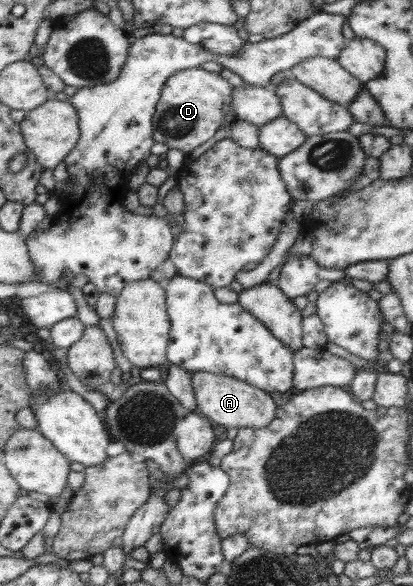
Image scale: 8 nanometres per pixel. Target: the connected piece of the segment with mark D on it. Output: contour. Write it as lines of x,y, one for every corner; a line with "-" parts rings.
201,67
183,69
172,74
164,82
160,101
156,102
156,111
152,116
152,139
190,154
226,125
222,107
228,104
234,89
236,87
221,72
208,72

